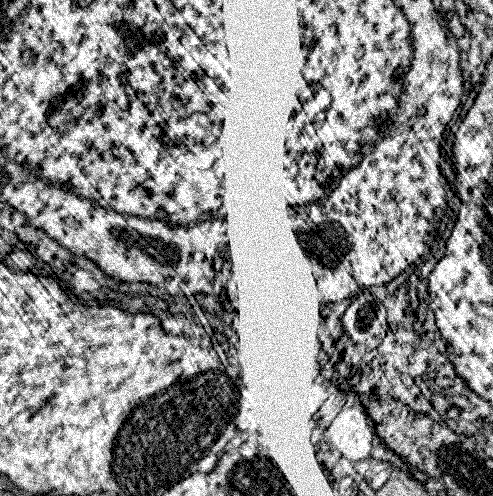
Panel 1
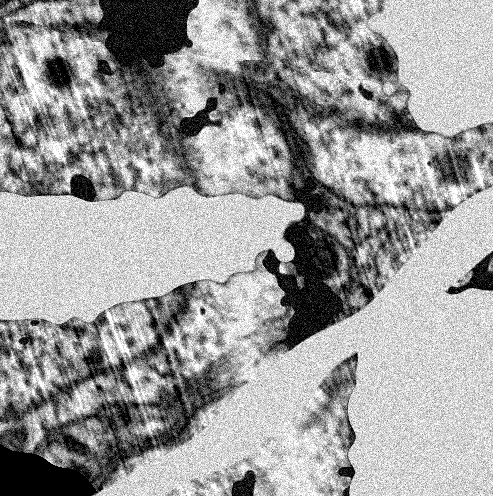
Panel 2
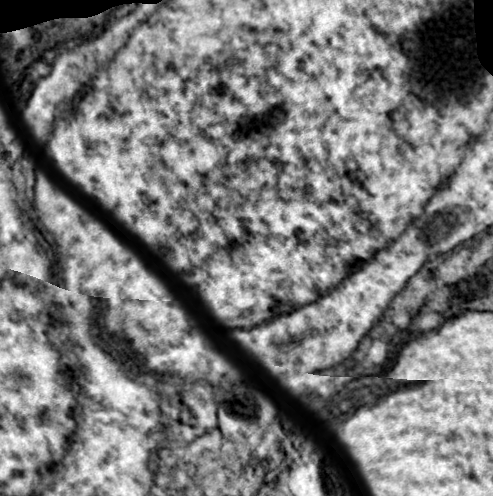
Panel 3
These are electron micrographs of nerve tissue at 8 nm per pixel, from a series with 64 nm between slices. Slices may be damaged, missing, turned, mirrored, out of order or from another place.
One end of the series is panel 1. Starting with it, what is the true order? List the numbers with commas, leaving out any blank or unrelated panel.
1, 3, 2

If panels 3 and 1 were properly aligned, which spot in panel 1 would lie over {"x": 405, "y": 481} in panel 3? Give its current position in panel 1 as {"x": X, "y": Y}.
{"x": 102, "y": 395}

